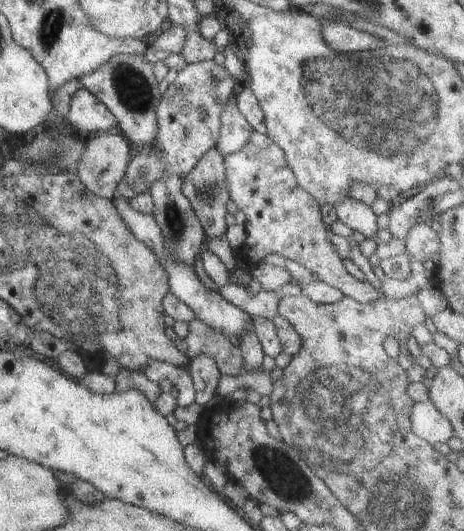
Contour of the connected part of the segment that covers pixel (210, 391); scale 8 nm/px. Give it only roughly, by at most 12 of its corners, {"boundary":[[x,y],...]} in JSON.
{"boundary":[[207,355],[191,360],[197,404],[208,407],[221,377]]}

